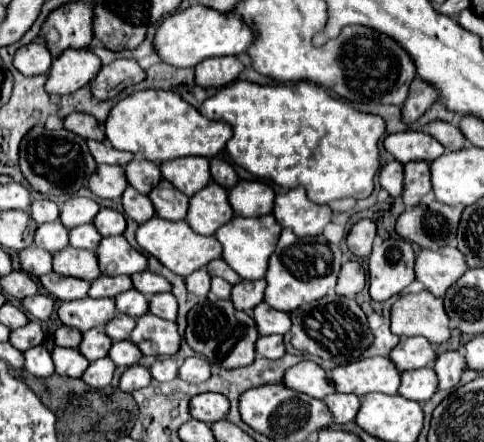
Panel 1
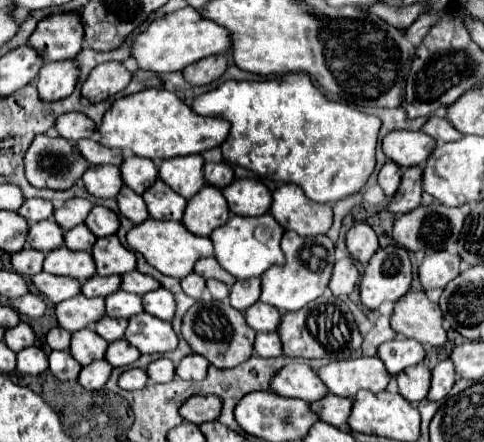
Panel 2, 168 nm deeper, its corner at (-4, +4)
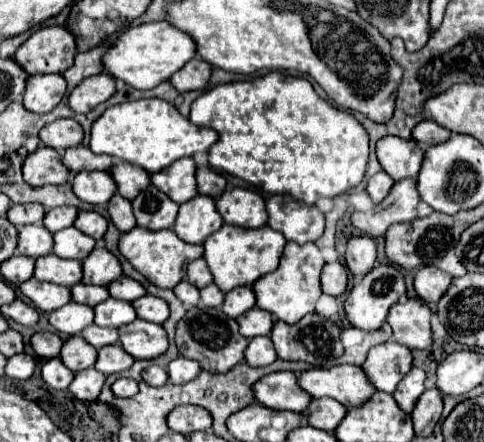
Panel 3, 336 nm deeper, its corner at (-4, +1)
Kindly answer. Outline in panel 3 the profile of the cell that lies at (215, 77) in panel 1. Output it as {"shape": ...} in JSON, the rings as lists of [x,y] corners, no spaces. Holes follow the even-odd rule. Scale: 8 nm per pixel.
{"shape":[[[193,58],[191,62],[187,62],[181,70],[177,70],[171,76],[171,84],[179,90],[179,92],[189,92],[189,90],[205,90],[209,80],[211,80],[211,66],[207,62],[203,62],[203,58]]]}

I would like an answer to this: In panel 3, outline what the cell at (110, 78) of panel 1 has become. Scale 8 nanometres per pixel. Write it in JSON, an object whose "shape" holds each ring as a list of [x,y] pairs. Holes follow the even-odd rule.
{"shape":[[[107,72],[95,74],[85,78],[71,94],[69,94],[69,106],[75,112],[89,112],[97,104],[107,102],[115,94],[115,78]]]}

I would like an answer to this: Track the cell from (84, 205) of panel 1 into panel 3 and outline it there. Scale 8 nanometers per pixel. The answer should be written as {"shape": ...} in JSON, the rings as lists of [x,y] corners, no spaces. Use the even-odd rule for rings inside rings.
{"shape":[[[59,206],[59,208],[51,208],[51,210],[47,212],[43,224],[45,224],[45,228],[47,228],[49,232],[55,234],[55,232],[59,232],[59,230],[63,230],[63,228],[73,226],[77,214],[79,214],[79,210],[77,210],[75,206]]]}

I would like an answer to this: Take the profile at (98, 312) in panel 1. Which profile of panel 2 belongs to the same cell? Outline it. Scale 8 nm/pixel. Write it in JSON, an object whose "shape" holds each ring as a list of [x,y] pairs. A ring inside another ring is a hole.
{"shape":[[[81,293],[67,301],[61,301],[55,307],[59,327],[67,329],[69,333],[93,325],[95,321],[99,321],[103,317],[103,313],[105,313],[105,301],[101,297],[87,299]]]}

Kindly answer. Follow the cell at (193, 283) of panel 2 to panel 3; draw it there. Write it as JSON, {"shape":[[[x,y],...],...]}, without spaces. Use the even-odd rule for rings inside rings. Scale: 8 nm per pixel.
{"shape":[[[181,280],[175,288],[175,294],[177,294],[177,298],[183,302],[183,304],[187,304],[187,306],[195,306],[197,302],[199,302],[199,288],[197,286],[193,286],[191,282],[187,282],[187,280]]]}

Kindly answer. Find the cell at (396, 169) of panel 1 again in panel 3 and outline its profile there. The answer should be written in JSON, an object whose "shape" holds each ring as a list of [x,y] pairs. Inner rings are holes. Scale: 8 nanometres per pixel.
{"shape":[[[381,170],[381,172],[377,172],[377,174],[369,180],[367,192],[369,192],[369,196],[371,196],[375,202],[381,202],[381,200],[391,192],[393,184],[395,184],[395,180],[393,180],[385,170]]]}

